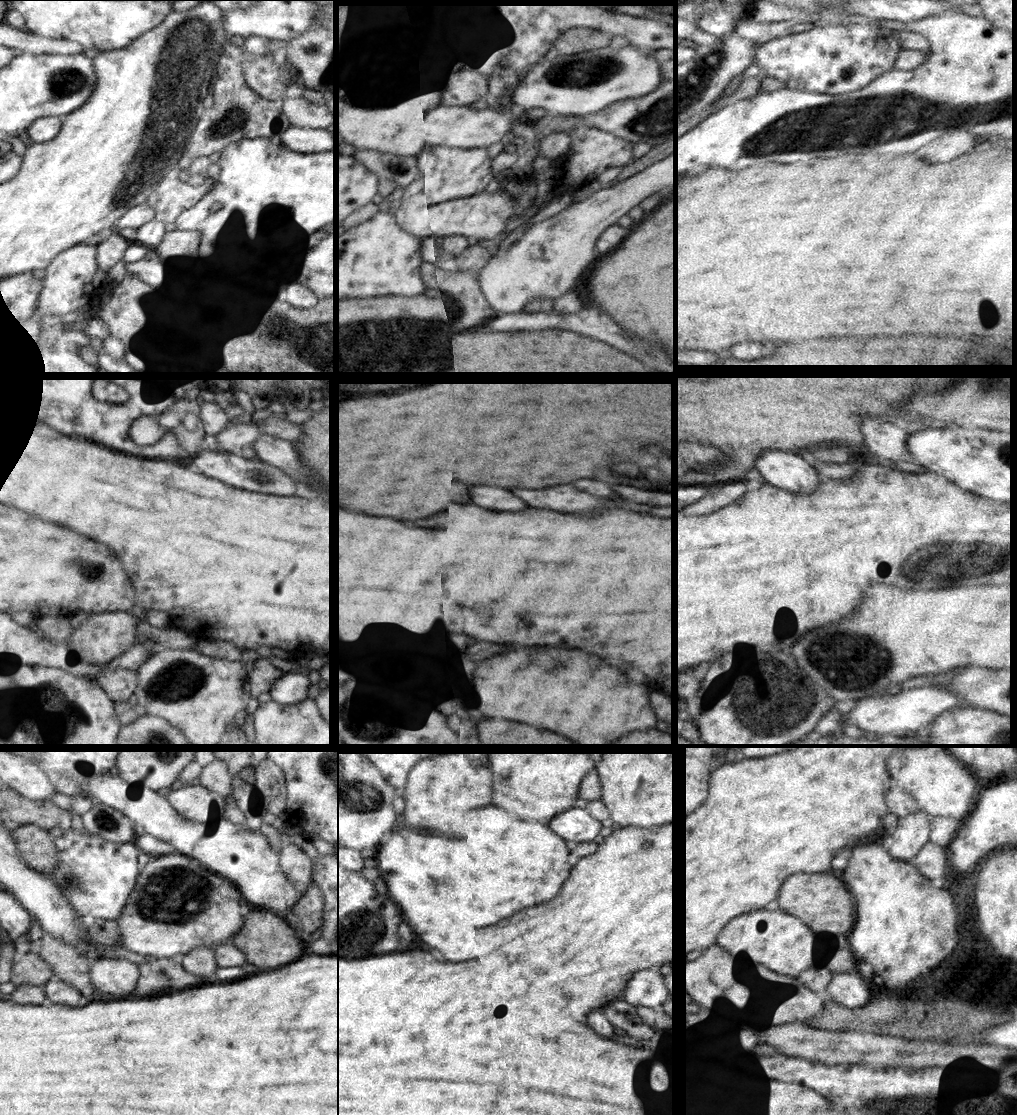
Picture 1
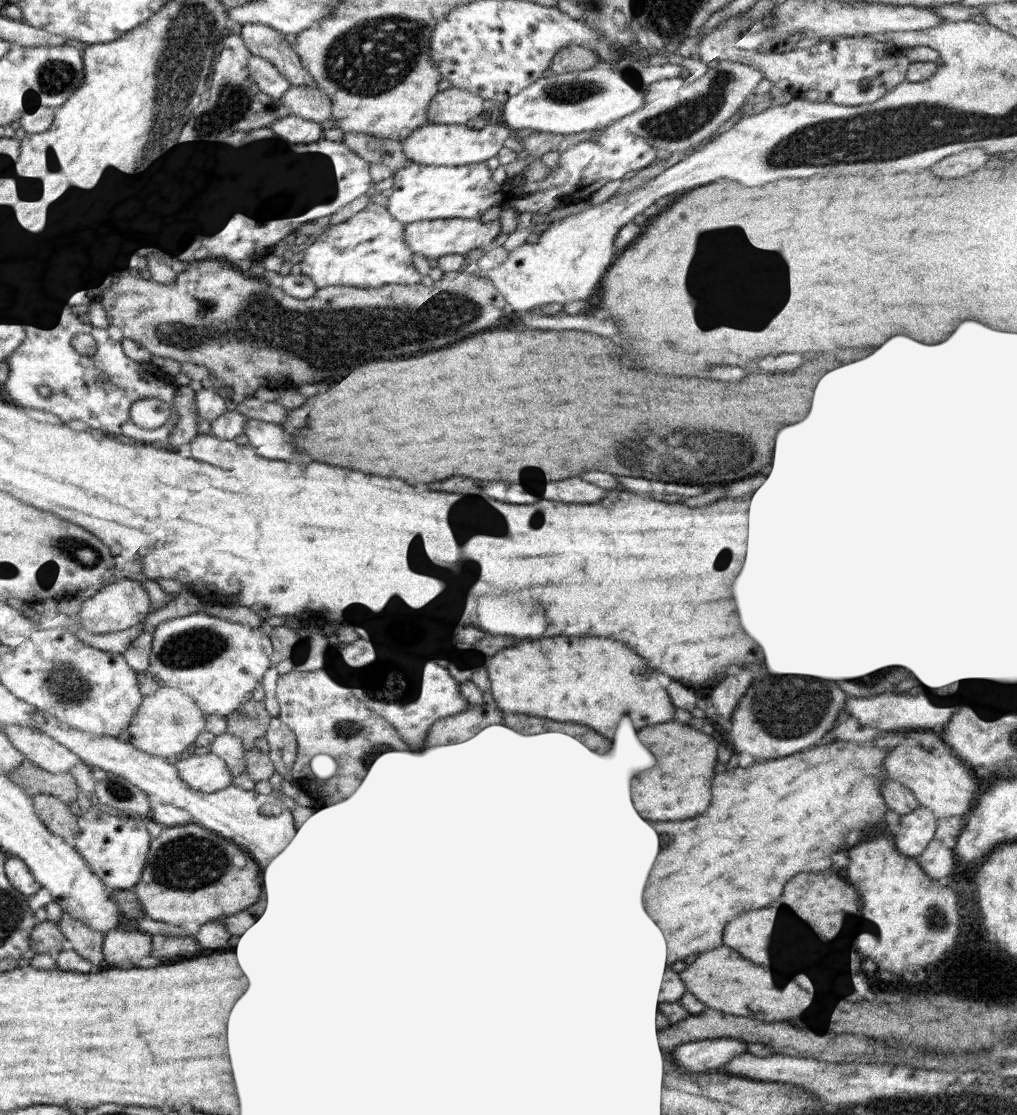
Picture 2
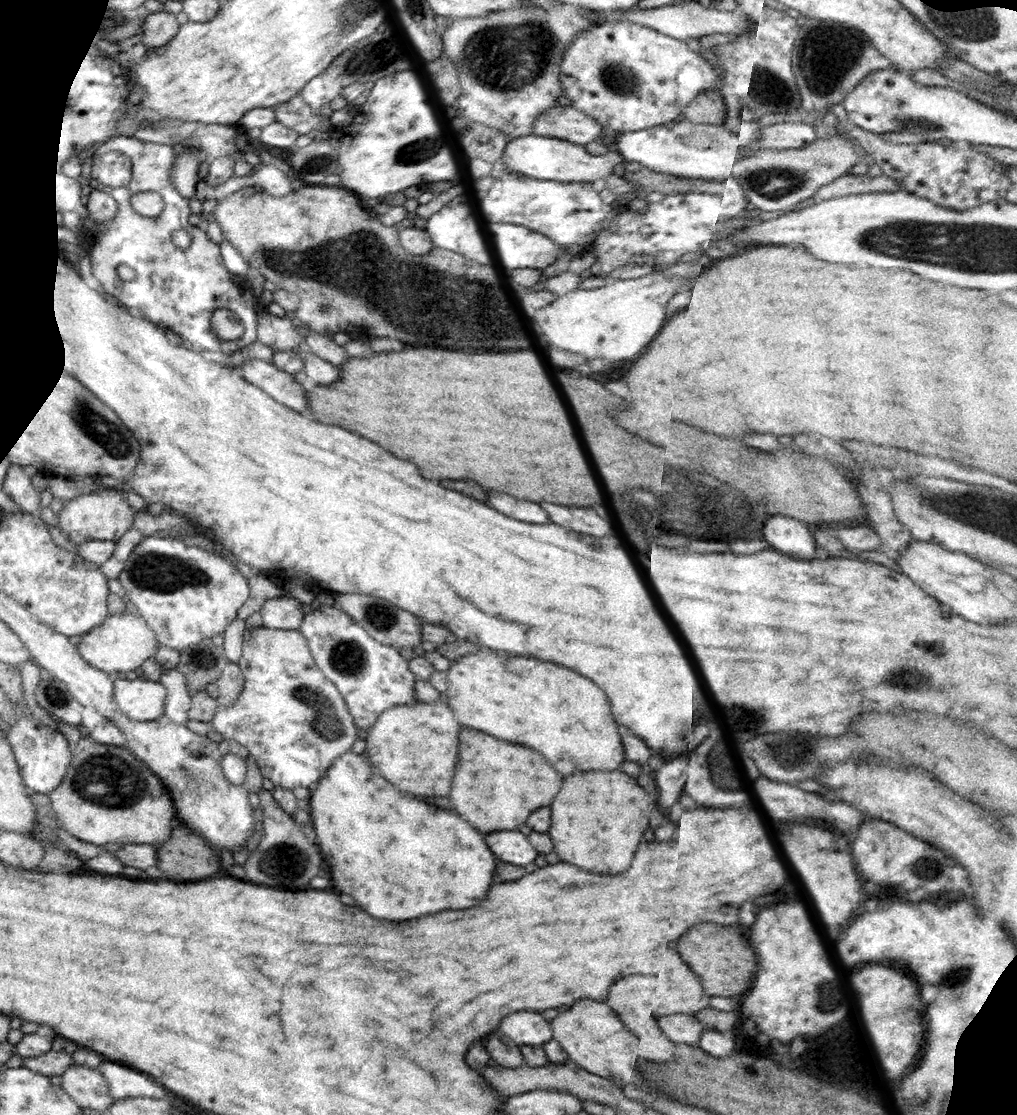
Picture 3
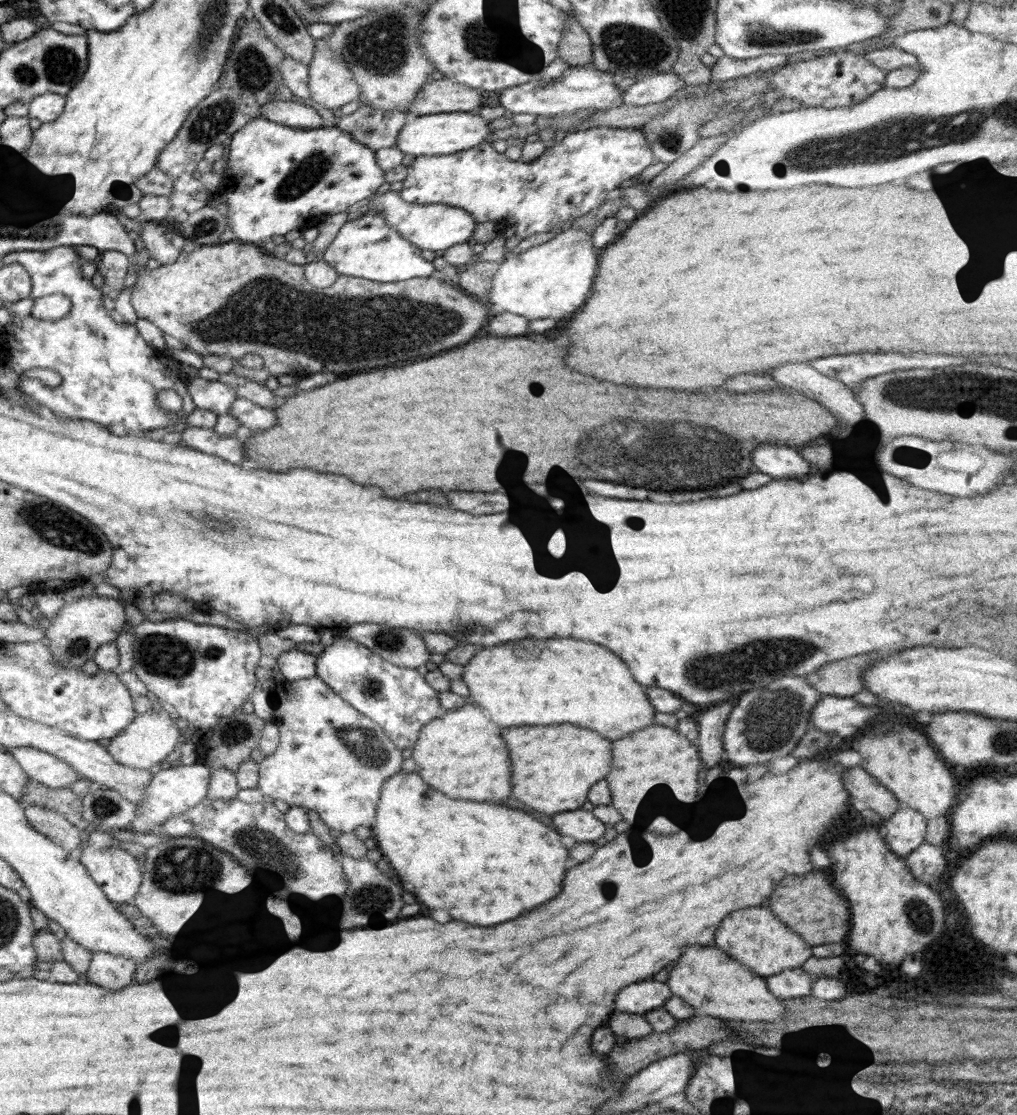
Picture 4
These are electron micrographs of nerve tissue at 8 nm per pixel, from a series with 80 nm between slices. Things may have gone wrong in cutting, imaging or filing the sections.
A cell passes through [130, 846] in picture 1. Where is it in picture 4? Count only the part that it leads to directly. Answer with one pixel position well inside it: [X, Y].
[118, 873]

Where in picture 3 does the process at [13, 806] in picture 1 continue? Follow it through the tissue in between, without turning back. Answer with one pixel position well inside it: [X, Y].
[9, 676]

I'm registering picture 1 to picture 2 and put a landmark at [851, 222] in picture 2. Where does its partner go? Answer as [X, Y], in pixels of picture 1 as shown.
[833, 208]

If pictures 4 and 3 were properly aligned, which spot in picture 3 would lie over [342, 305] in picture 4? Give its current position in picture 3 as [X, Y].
[433, 277]

